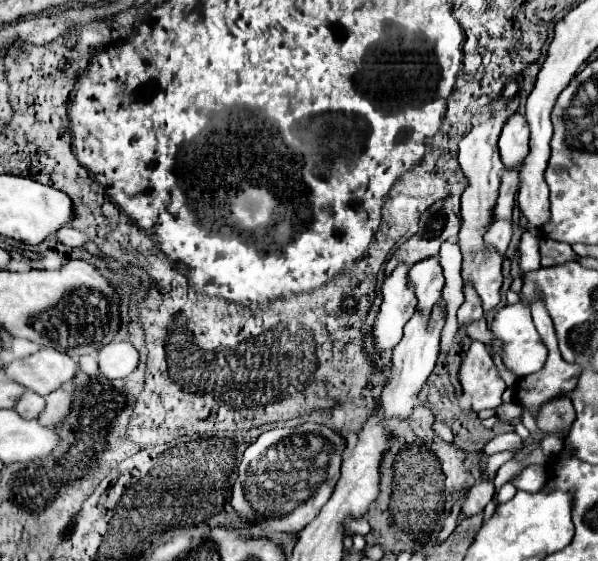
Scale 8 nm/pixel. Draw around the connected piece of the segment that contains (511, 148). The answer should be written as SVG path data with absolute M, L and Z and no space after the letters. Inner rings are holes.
M514 112L504 122L504 128L502 128L500 140L498 140L500 156L502 156L502 162L506 164L506 168L514 168L518 162L522 162L526 158L528 138L530 138L530 130L528 130L526 118L520 112Z

